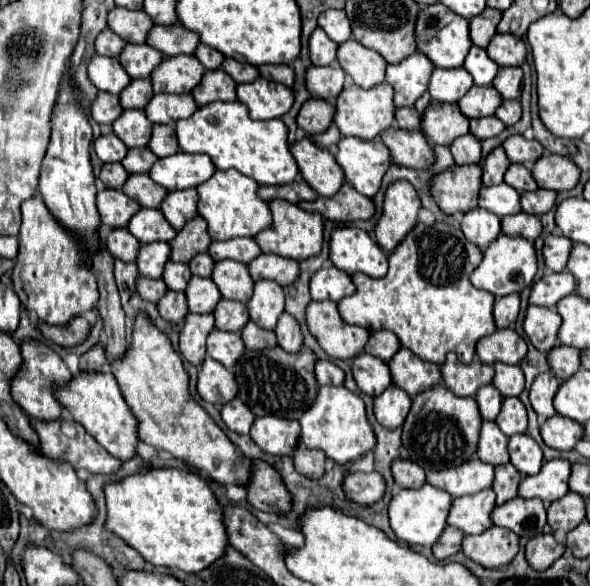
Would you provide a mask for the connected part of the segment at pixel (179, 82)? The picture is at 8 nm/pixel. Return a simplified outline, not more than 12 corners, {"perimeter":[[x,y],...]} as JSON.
{"perimeter":[[195,55],[167,57],[153,73],[155,93],[193,93],[203,79]]}

